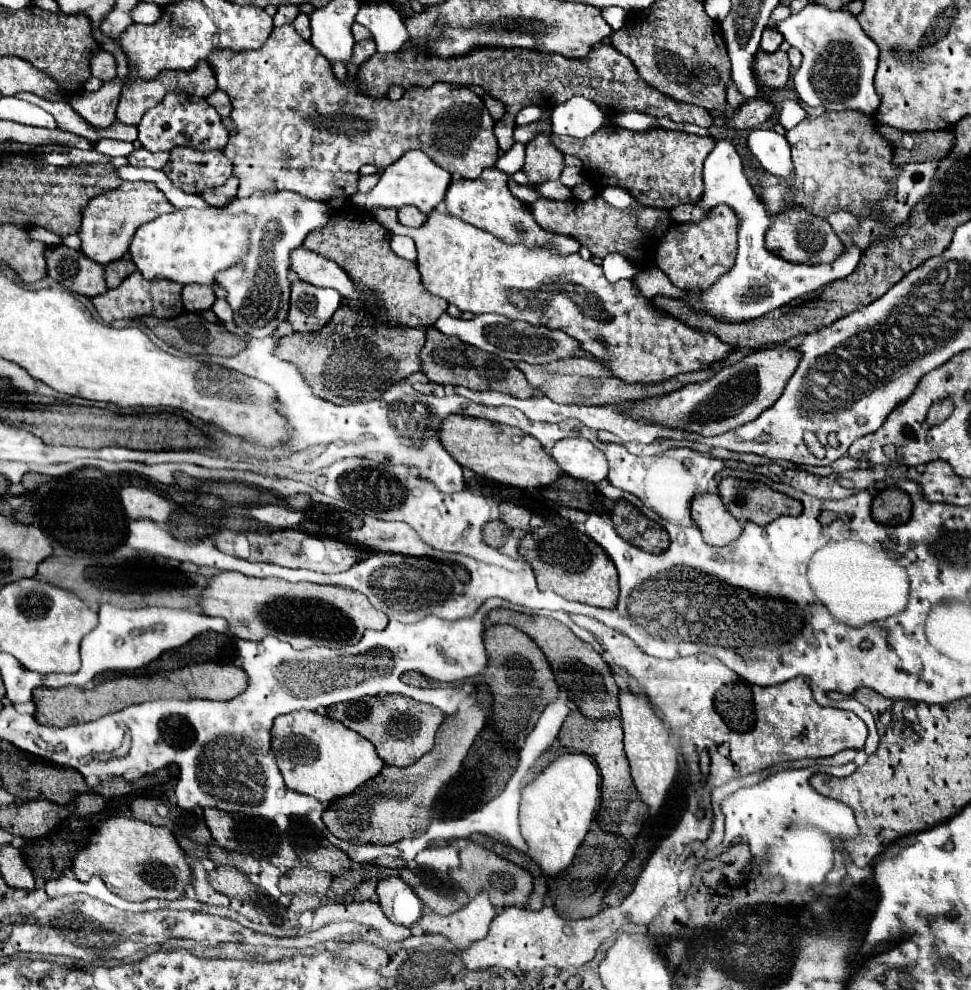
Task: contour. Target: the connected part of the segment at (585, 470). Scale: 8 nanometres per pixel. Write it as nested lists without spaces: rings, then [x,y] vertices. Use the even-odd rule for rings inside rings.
[[[581,436],[559,440],[549,454],[565,474],[577,480],[597,484],[607,478],[609,466],[603,452]]]

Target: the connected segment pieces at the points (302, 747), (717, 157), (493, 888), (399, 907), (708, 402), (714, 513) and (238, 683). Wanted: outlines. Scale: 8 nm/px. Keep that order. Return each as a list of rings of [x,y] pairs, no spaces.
[[[297,710],[275,718],[271,728],[271,750],[285,786],[299,794],[313,796],[319,802],[331,802],[333,798],[351,794],[363,782],[377,776],[385,766],[373,744],[361,734],[345,728],[337,720],[309,710]]]
[[[717,140],[715,148],[707,156],[705,168],[703,168],[703,182],[705,182],[705,192],[703,192],[703,198],[697,202],[697,206],[711,208],[717,204],[729,204],[737,212],[737,216],[739,216],[739,250],[737,250],[735,266],[725,276],[721,276],[721,280],[717,284],[713,284],[713,288],[709,288],[705,292],[691,292],[693,310],[703,312],[703,306],[705,306],[705,312],[721,322],[755,320],[775,308],[789,304],[791,300],[795,300],[803,294],[815,292],[815,290],[831,284],[833,280],[847,278],[857,268],[861,250],[857,250],[855,246],[847,248],[833,264],[819,264],[819,266],[793,264],[793,262],[779,258],[771,250],[767,250],[765,234],[769,230],[771,218],[769,218],[765,206],[761,204],[761,200],[757,198],[757,194],[753,192],[751,184],[743,172],[743,162],[741,162],[735,146],[729,140]]]
[[[467,842],[467,846],[461,848],[461,866],[451,870],[449,876],[473,898],[477,892],[487,892],[489,900],[495,908],[503,906],[525,906],[527,898],[533,890],[533,878],[527,870],[499,858],[495,852],[485,850],[483,846],[475,842]]]
[[[397,876],[381,880],[377,884],[377,896],[385,916],[395,924],[411,926],[423,914],[423,904],[417,894]]]
[[[783,344],[769,346],[745,356],[741,362],[733,366],[721,368],[713,378],[705,382],[687,384],[681,390],[675,390],[659,398],[635,400],[629,404],[625,414],[629,414],[635,420],[659,424],[665,428],[695,432],[701,436],[719,436],[751,422],[763,410],[773,406],[773,402],[777,402],[785,384],[793,376],[797,360],[799,356],[795,348],[787,348]]]
[[[717,494],[695,496],[691,504],[691,518],[699,526],[703,540],[711,546],[727,546],[743,532],[743,526],[725,512]]]
[[[203,662],[185,666],[181,670],[155,674],[155,676],[121,676],[109,682],[99,684],[93,690],[83,688],[45,688],[39,686],[33,690],[33,702],[37,706],[35,720],[43,726],[69,726],[69,724],[83,724],[89,720],[97,720],[105,714],[119,712],[131,704],[157,700],[157,698],[207,698],[207,700],[229,700],[245,690],[247,676],[241,668],[233,664],[215,664],[215,662]]]

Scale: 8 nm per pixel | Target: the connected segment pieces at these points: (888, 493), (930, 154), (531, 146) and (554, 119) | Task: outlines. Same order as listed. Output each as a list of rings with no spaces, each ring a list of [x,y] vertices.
[[[899,488],[883,490],[873,498],[871,516],[875,522],[885,524],[885,526],[905,524],[911,516],[911,500]]]
[[[877,126],[887,142],[895,148],[895,162],[925,162],[925,160],[941,160],[953,148],[953,130],[941,132],[901,132],[889,126]]]
[[[537,134],[525,148],[523,172],[529,176],[529,184],[543,184],[545,180],[557,180],[563,172],[563,154],[551,144],[551,134]]]
[[[575,96],[551,110],[551,132],[559,136],[587,138],[605,126],[605,114],[587,98]]]

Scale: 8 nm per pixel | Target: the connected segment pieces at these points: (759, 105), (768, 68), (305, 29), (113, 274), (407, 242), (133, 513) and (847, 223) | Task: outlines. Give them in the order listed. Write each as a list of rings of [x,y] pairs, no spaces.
[[[761,98],[749,100],[737,112],[733,112],[731,118],[727,118],[727,126],[737,130],[753,130],[765,124],[773,116],[773,110],[775,106],[767,100],[761,100]]]
[[[759,50],[753,60],[753,74],[759,84],[767,88],[785,88],[789,80],[789,58],[783,50],[767,54]]]
[[[299,14],[293,22],[297,34],[303,38],[303,40],[311,40],[311,28],[309,28],[309,16],[307,14]]]
[[[115,260],[115,262],[109,262],[105,266],[105,282],[107,282],[107,288],[117,288],[131,272],[135,272],[135,264],[131,260]]]
[[[391,236],[391,250],[393,250],[397,256],[401,256],[401,258],[405,258],[405,260],[411,260],[411,262],[415,262],[415,258],[417,258],[415,244],[413,244],[413,240],[407,238],[407,236]]]
[[[135,486],[121,490],[121,504],[129,518],[149,518],[153,522],[167,522],[171,516],[171,504],[163,496]]]
[[[833,212],[833,214],[823,214],[823,218],[827,218],[827,222],[831,224],[831,228],[841,234],[841,232],[857,232],[859,230],[859,220],[857,216],[849,214],[849,212]]]

